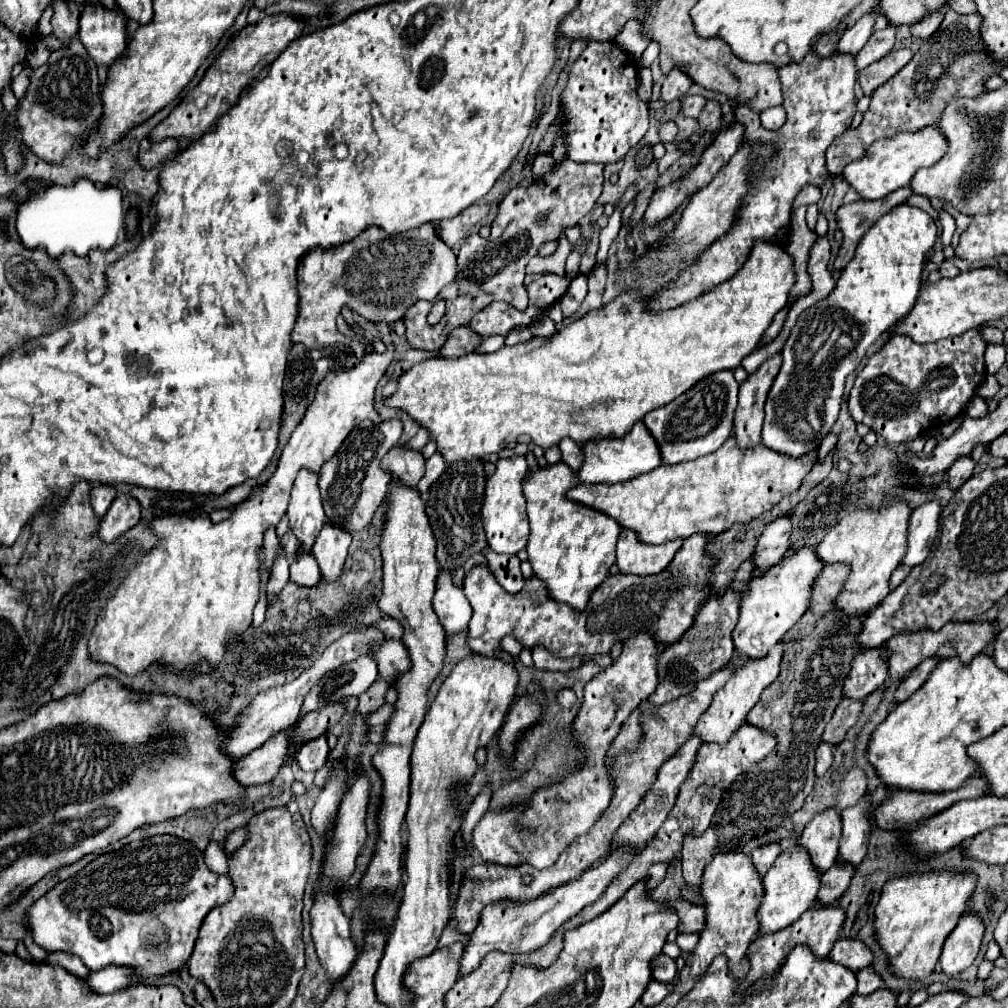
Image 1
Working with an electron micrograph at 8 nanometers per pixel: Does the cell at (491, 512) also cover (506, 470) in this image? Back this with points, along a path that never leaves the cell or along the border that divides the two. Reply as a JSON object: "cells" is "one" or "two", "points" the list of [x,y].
{"cells":"one","points":[[497,489]]}

